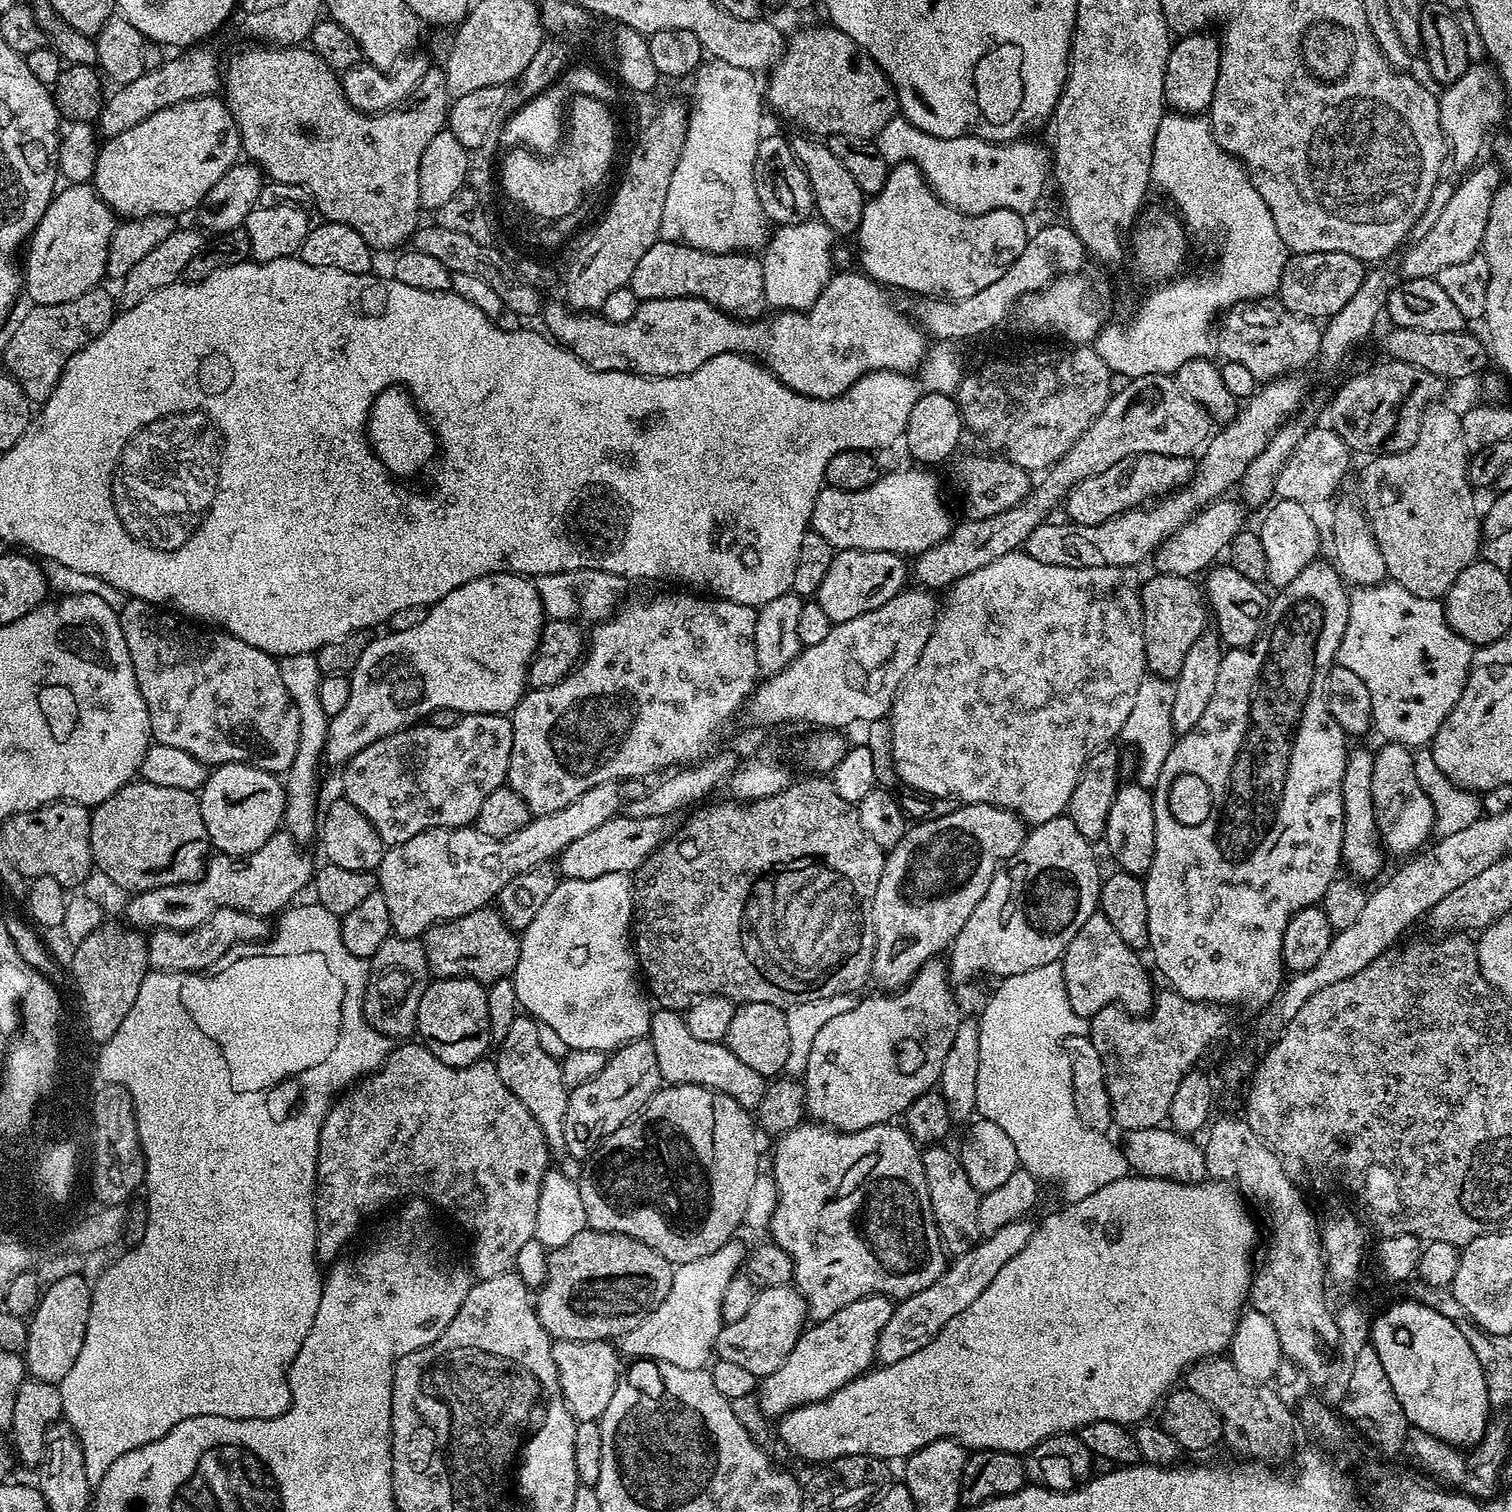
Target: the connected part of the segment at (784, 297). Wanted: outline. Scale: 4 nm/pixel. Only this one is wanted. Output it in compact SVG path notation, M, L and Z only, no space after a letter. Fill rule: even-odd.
M809 218L800 224L785 224L771 233L763 249L760 265L764 283L764 303L772 310L807 310L820 297L834 275L834 233L819 218Z

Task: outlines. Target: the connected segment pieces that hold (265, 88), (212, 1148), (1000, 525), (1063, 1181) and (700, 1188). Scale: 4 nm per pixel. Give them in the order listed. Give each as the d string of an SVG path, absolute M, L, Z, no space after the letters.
M252 47L256 48L244 48L241 52L234 53L229 60L226 60L226 67L222 72L222 96L228 105L234 122L238 126L243 155L251 163L255 164L269 181L277 184L293 184L294 186L305 188L312 196L314 208L317 208L324 215L321 217L325 221L333 220L339 224L350 226L350 230L358 230L358 234L362 234L362 238L377 253L388 252L391 248L396 248L395 250L403 249L411 241L412 237L416 235L416 229L421 223L420 163L422 162L422 154L426 150L426 146L430 146L430 138L434 138L434 134L445 131L448 122L450 93L444 68L440 66L438 68L436 66L429 67L428 73L421 78L416 89L413 90L411 96L403 104L398 104L395 108L388 108L384 112L359 112L357 108L350 106L350 102L344 97L339 75L333 72L331 66L320 57L319 52L313 52L311 47Z
M315 902L299 904L289 907L279 917L279 920L281 919L280 925L277 928L275 925L270 938L265 939L263 942L243 945L239 950L233 951L231 955L226 955L217 960L211 968L203 972L149 971L148 975L144 977L142 986L138 986L135 1011L132 1011L132 1015L128 1016L128 1019L124 1021L124 1027L120 1028L119 1035L104 1049L103 1060L101 1060L104 1076L107 1076L110 1080L123 1083L126 1090L131 1091L130 1098L134 1102L138 1138L144 1155L144 1182L142 1188L143 1191L148 1191L144 1192L149 1206L151 1227L146 1228L146 1236L140 1245L127 1249L124 1252L125 1256L118 1257L116 1264L110 1265L97 1278L96 1284L94 1280L90 1318L86 1322L86 1338L82 1342L82 1351L78 1354L78 1362L74 1362L74 1366L70 1366L70 1374L66 1374L66 1378L62 1378L58 1385L60 1410L63 1419L74 1429L76 1437L80 1440L82 1458L86 1462L86 1482L90 1482L93 1489L100 1485L106 1470L110 1470L110 1466L114 1466L114 1462L118 1458L122 1458L122 1454L126 1454L130 1450L138 1450L142 1446L162 1438L171 1428L178 1426L178 1422L182 1422L186 1418L221 1416L222 1418L234 1418L235 1420L269 1420L288 1411L289 1406L292 1404L289 1369L291 1369L302 1342L306 1342L306 1334L310 1334L310 1326L314 1326L314 1314L318 1314L318 1302L322 1302L322 1290L324 1289L322 1268L320 1272L319 1266L321 1267L321 1265L318 1263L316 1254L316 1162L317 1150L320 1149L320 1130L324 1121L324 1114L329 1111L333 1102L349 1085L378 1071L384 1064L384 1059L391 1054L394 1047L393 1041L389 1037L383 1036L378 1030L374 1030L374 1026L370 1026L370 1022L364 1016L364 985L368 982L368 964L363 960L359 960L354 954L350 954L350 950L346 950L346 946L343 945L340 937L340 917L330 914L330 910L326 910L321 904Z
M1147 373L1142 377L1129 379L1125 384L1126 386L1121 392L1119 389L1108 399L1108 404L1102 410L1102 414L1084 431L1082 438L1078 438L1078 442L1074 442L1074 446L1059 462L1047 469L1046 475L1043 477L1043 479L1045 478L1044 484L1038 485L1037 488L1035 485L1029 491L1026 499L1018 502L1016 508L1002 510L1002 514L990 514L990 518L981 520L961 519L961 524L959 521L953 527L952 534L947 540L941 540L940 543L930 546L930 550L916 553L910 564L911 579L925 590L937 590L936 588L947 590L954 582L966 578L966 574L974 574L974 570L982 570L984 566L998 562L998 558L1023 549L1026 538L1030 538L1030 533L1039 524L1045 523L1051 517L1048 515L1059 504L1061 507L1067 501L1072 488L1081 484L1086 478L1094 478L1094 474L1102 474L1102 470L1110 470L1110 466L1114 466L1118 462L1132 460L1146 454L1191 457L1191 452L1196 447L1199 449L1213 435L1214 421L1208 415L1208 411L1201 404L1190 399L1171 375Z
M1055 960L1054 962L1050 962L1046 966L1038 966L1038 970L1026 970L1026 974L1014 974L1013 976L1005 976L1003 979L999 981L1000 984L996 988L996 993L993 994L992 997L988 1000L988 1005L984 1008L984 1013L981 1016L978 1016L978 1023L980 1026L980 1033L978 1034L978 1098L976 1099L976 1111L979 1113L983 1119L989 1120L990 1122L994 1122L994 1126L999 1126L999 1128L1010 1137L1010 1142L1014 1142L1014 1150L1018 1154L1018 1158L1020 1159L1019 1167L1026 1169L1030 1174L1034 1174L1037 1180L1041 1182L1047 1182L1050 1180L1052 1183L1057 1184L1060 1187L1060 1192L1065 1197L1063 1198L1065 1201L1071 1202L1073 1200L1081 1200L1082 1198L1086 1198L1090 1194L1094 1194L1094 1190L1102 1190L1102 1186L1110 1186L1110 1182L1118 1182L1120 1178L1123 1176L1129 1175L1130 1169L1128 1163L1126 1162L1126 1158L1124 1157L1123 1147L1119 1143L1116 1144L1111 1140L1108 1134L1103 1132L1099 1132L1098 1130L1088 1129L1086 1125L1082 1124L1082 1119L1078 1118L1078 1113L1074 1110L1074 1086L1071 1084L1071 1062L1070 1058L1067 1057L1064 1051L1061 1051L1061 1044L1064 1040L1070 1038L1071 1036L1082 1036L1085 1035L1089 1031L1090 1024L1087 1019L1083 1016L1079 1016L1078 1014L1074 1014L1074 1006L1070 1006L1070 998L1066 998L1066 982L1064 981L1064 965L1060 960Z
M669 1084L661 1087L650 1098L650 1102L629 1122L623 1124L610 1138L603 1140L595 1152L588 1157L578 1177L582 1203L585 1206L587 1227L593 1232L617 1232L623 1236L634 1238L662 1254L673 1266L694 1262L694 1258L706 1258L706 1254L714 1254L723 1244L737 1235L736 1227L744 1220L748 1212L748 1203L752 1200L752 1191L756 1188L756 1171L760 1168L760 1152L756 1149L757 1125L749 1109L743 1108L734 1098L697 1084Z

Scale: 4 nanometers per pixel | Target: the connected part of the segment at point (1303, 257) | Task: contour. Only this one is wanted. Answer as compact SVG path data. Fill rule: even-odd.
M1337 251L1293 253L1283 270L1278 299L1291 313L1308 319L1326 320L1354 298L1368 273L1365 261Z

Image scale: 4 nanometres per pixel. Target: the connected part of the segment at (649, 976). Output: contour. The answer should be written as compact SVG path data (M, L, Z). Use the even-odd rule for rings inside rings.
M820 774L809 777L809 780L797 779L786 790L770 798L712 804L702 809L676 837L673 835L665 839L656 851L648 855L646 862L642 862L642 866L636 869L632 880L634 947L647 991L659 1007L687 1010L702 996L724 996L737 1005L766 1002L784 1008L818 1002L818 998L834 998L847 992L856 994L870 980L872 959L876 953L876 927L872 921L872 907L874 894L878 891L878 878L882 878L886 852L878 846L878 842L874 842L874 838L870 838L870 834L866 834L866 830L862 830L862 818L858 818L856 805L840 797L831 779Z

